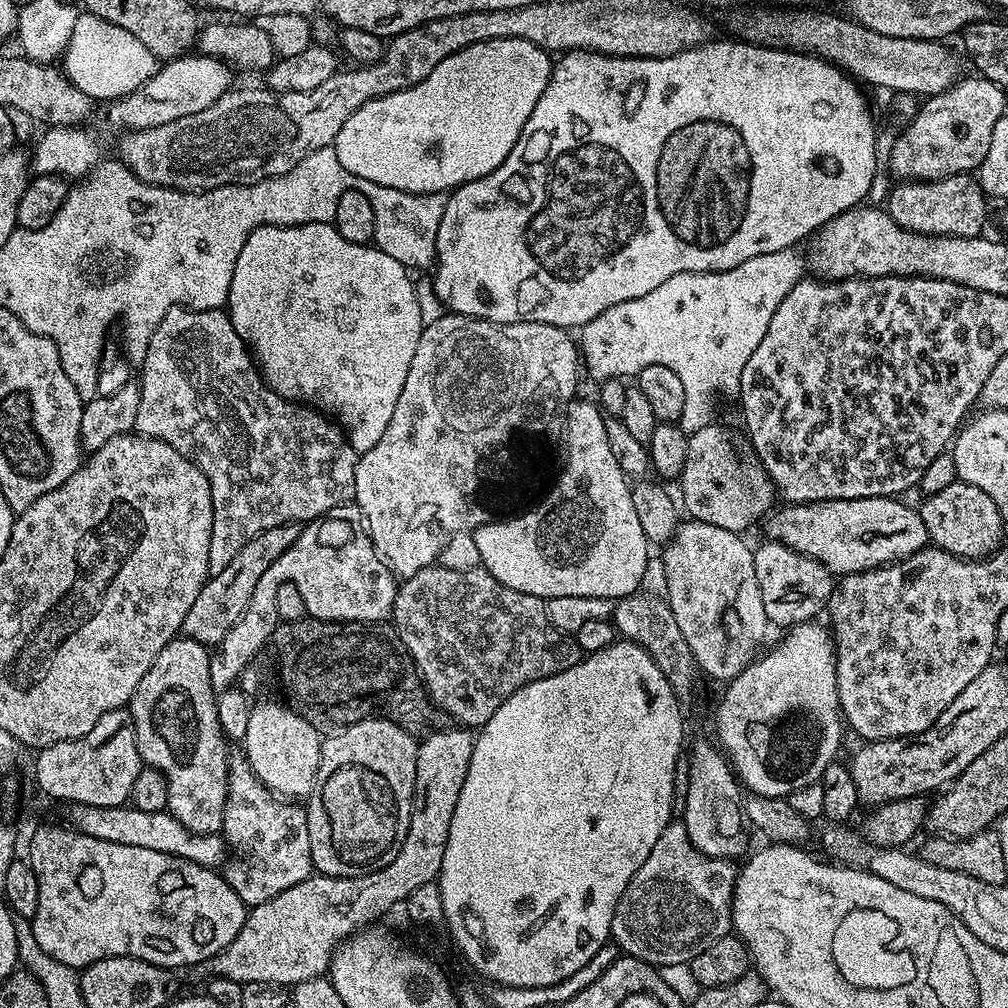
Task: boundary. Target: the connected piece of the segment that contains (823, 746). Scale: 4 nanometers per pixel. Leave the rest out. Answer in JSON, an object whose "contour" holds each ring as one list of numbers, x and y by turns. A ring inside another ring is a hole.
{"contour":[[824,634,822,638,798,643,789,654,787,646,780,644,762,656,753,659,748,668,727,681,725,688,728,689,716,712,716,728,720,731,719,743,741,785,749,793,786,798,796,787,817,783,826,766,837,759,842,713,836,689,836,649,831,635]]}

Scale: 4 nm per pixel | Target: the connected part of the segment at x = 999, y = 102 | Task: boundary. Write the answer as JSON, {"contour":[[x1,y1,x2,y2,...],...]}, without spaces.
{"contour":[[957,79,952,87,936,96,929,96,919,105,919,112,904,128,900,136,893,143,891,156,887,167,904,182,923,182,926,180,941,180,947,176,972,174,979,169,982,158,986,158,986,150,990,150,990,134,994,134,994,125,998,118,1006,114,1004,108,1005,89,1000,85,985,80]]}

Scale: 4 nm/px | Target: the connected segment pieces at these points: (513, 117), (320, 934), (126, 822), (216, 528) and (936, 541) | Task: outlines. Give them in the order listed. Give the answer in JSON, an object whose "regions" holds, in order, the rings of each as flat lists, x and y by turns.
{"regions":[[[506,38,505,40,487,40,475,48,463,48,450,58,442,58,438,66,422,82,418,82,412,88,404,88,401,92,395,92,389,96,383,96,381,100,371,100,366,102,338,130,336,143,334,145,338,154,338,162,346,166,349,177,356,180,368,179,384,187,394,187,398,190,415,193,447,193,449,190,455,190,461,184,467,184,469,180,477,180,491,172,499,166,510,154,510,150,518,142,530,114,534,114,534,106,538,106,538,98,542,98,542,90,546,90,548,80,552,77,554,60,545,49,539,48,537,44,532,44,528,40,519,40,518,38]],[[452,726,449,732,432,732,425,740,421,739,416,750,416,794,412,798,410,826,406,830,406,842,402,842,402,850,398,850,398,858,394,858,394,862,390,862,382,870,374,870,369,876,313,874,298,882,298,886,290,886,290,890,282,890,282,894,255,905,249,911,242,930,238,930,238,938,234,938,230,946,212,957,211,975,230,978,242,985,250,982,274,982,285,986,295,986,315,976,324,976,332,963,332,953,340,944,363,926,369,925,366,923,370,920,376,920,383,912,390,911,395,904,403,905,418,886,435,881,446,854,450,818,454,818,454,806,458,802,462,782,466,782,474,748,473,733,460,726]],[[86,804,75,805,69,809,69,820,80,832,88,837,103,841,115,842,118,845,140,846,146,850,158,850,159,853,170,853,184,857,188,861,204,867,215,867,221,854,224,854,223,839,216,834,200,836,192,833,168,811,142,811,131,804,118,807,96,807]],[[183,306,172,308,154,330,154,334,148,343,146,358,139,372,140,401,138,402,138,418,136,419,135,431,139,435,149,436,174,446,174,450,178,450,189,460,193,460,204,471,210,482,214,518,212,519,212,533,210,534,209,576,222,574,222,570,226,570,226,562,230,562,230,558,234,558,234,554,238,554,238,550,242,550,242,546,247,540,261,536,263,532,274,526,297,522,315,522,345,507,355,497,358,454,350,446,348,437,327,415,321,414,311,406,305,406,303,403,288,400,286,397,278,395,269,384,264,383,264,377,259,367,254,363,254,357,248,345,234,330,232,319,229,318,227,311,219,308,197,310]],[[958,478,950,486,938,490,938,494,924,496,922,502,924,505,919,505,918,511,928,531,928,539,935,547,946,550,950,554,960,557,961,560,982,560,1001,547,1003,540,1000,539,1004,536,1006,522,998,514,998,506,994,506,990,494,978,490,978,486,970,486,965,480]]]}

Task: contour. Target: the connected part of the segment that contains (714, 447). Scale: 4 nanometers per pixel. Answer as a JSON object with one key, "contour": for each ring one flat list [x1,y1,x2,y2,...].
{"contour":[[713,422,691,433,687,440,688,453,684,456,684,469,680,472,680,492,684,495,687,515,693,520,713,523,723,530,746,533,760,515,763,517,773,507,774,497,772,479,752,449,747,435]]}

